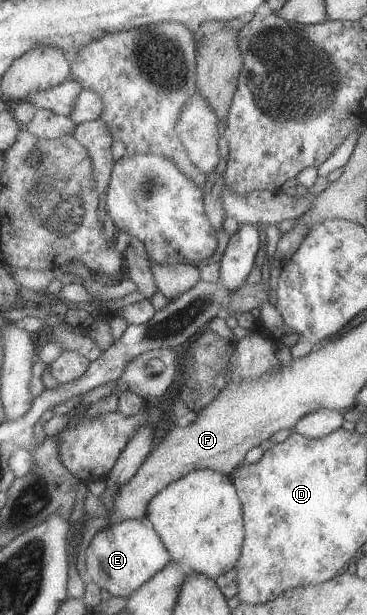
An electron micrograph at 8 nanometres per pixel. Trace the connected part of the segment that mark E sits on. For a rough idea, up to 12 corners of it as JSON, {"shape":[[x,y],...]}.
{"shape":[[148,517],[94,535],[86,577],[127,598],[173,556]]}

